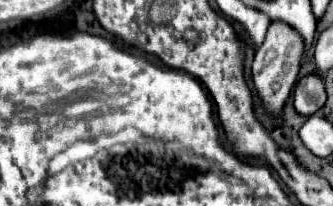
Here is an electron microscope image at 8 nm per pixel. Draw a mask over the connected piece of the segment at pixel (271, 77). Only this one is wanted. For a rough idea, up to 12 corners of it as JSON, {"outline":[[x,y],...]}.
{"outline":[[273,20],[255,52],[253,82],[281,112],[297,82],[303,36]]}

